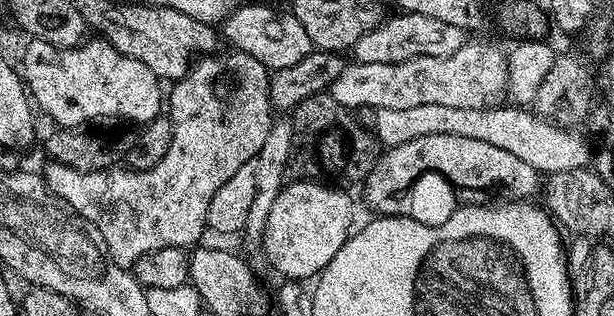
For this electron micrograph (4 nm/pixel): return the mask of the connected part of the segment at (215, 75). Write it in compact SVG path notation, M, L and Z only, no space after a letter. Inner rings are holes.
M235 49L228 51L227 55L211 53L201 56L187 71L186 76L177 80L171 86L174 88L168 91L168 118L172 126L174 126L174 140L172 145L168 145L168 153L164 153L164 157L159 163L152 165L152 169L131 171L125 166L115 165L107 169L107 171L81 171L80 169L72 169L63 163L47 162L48 165L46 171L44 170L44 178L50 192L54 195L59 195L73 211L80 213L102 234L106 254L122 267L127 269L133 268L134 262L140 257L144 257L144 253L152 253L152 249L168 249L169 247L193 248L201 240L198 238L204 233L207 234L206 214L208 213L208 205L211 203L212 197L216 197L216 189L220 189L220 185L224 185L224 181L228 181L228 177L234 176L236 169L240 169L245 163L253 163L260 153L260 145L264 145L264 137L268 137L270 126L276 118L275 112L272 110L270 97L271 72L256 57L249 56L248 53Z

